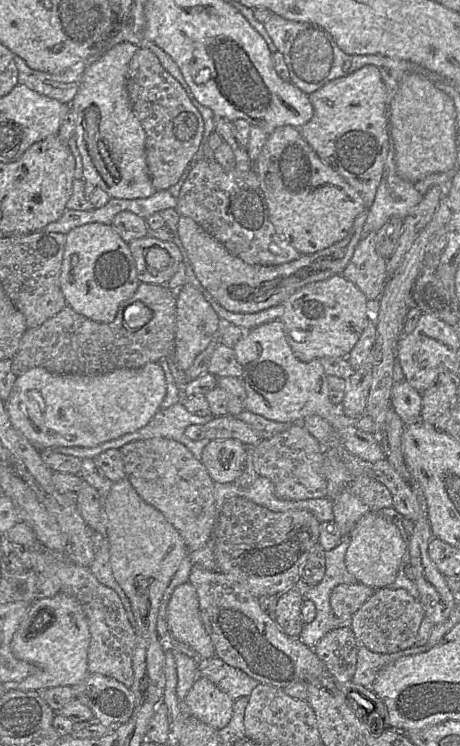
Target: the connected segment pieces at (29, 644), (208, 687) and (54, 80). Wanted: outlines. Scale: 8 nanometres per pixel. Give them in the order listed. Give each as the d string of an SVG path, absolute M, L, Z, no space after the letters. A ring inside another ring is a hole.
M60 591L53 597L35 599L29 604L22 622L13 635L10 647L17 659L37 666L38 670L17 684L9 685L8 688L42 691L51 687L77 685L89 674L89 643L90 633L86 616L80 603L73 596ZM39 610L49 610L52 620L45 630L31 632L30 624Z
M198 676L184 702L192 716L216 730L231 720L234 700L205 676Z
M14 55L14 60L18 70L18 84L25 85L43 96L69 105L78 92L86 67L95 62L95 55L60 73L33 70L17 55Z

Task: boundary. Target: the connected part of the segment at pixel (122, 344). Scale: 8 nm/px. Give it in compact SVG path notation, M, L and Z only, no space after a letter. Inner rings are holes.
M140 282L134 294L119 307L112 322L101 323L83 317L69 306L36 328L27 328L23 333L18 350L12 358L11 370L20 376L35 367L42 367L54 374L97 375L120 368L139 368L150 362L160 362L174 353L177 290L166 285ZM135 302L142 302L151 310L151 319L138 329L130 329L124 321L124 310Z

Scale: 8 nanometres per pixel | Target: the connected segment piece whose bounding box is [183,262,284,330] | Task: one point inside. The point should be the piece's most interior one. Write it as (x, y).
(247, 321)

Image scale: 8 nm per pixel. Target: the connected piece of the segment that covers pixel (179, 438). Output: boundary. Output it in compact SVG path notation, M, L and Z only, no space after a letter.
M181 401L175 403L174 405L165 408L165 409L158 409L157 412L152 416L152 418L141 428L137 429L134 432L127 433L125 435L122 435L118 438L115 438L113 440L104 442L100 445L97 445L95 447L66 447L66 446L58 446L54 448L53 450L65 454L65 455L71 455L75 456L79 459L84 459L84 458L92 458L95 459L96 456L101 454L102 452L115 448L115 449L120 449L122 446L124 446L127 443L130 443L132 441L137 441L137 440L145 440L145 439L151 439L151 438L156 438L156 437L162 437L162 438L168 438L168 439L173 439L177 442L182 443L185 445L185 447L193 454L193 456L196 459L201 460L201 454L203 448L207 445L207 443L211 440L191 440L188 437L185 436L185 429L194 424L205 424L207 423L211 417L211 415L208 416L198 416L195 414L190 413L187 411L184 406L182 405Z

